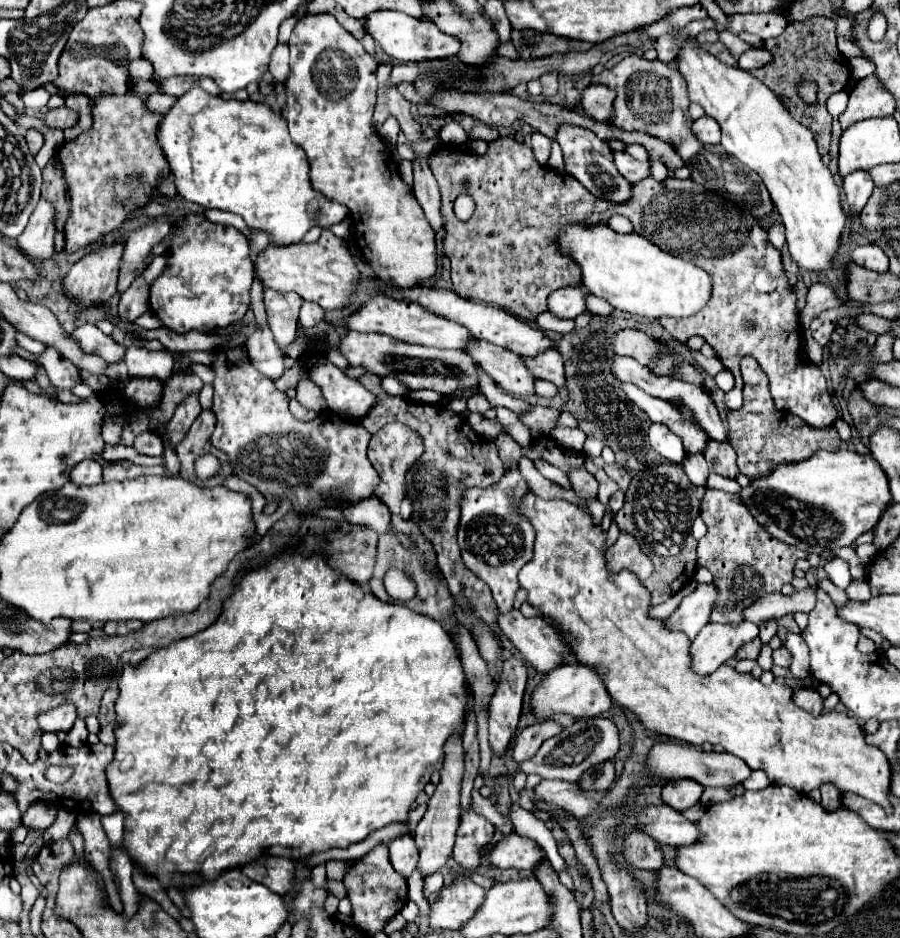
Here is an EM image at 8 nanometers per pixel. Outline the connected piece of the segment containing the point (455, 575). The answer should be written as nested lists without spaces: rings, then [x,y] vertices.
[[[365,373],[361,379],[361,385],[373,393],[377,393],[379,403],[359,421],[369,433],[377,433],[383,425],[401,421],[415,429],[423,441],[425,441],[425,453],[417,461],[417,465],[407,473],[407,497],[413,501],[413,521],[421,527],[423,535],[435,545],[437,551],[437,563],[449,583],[451,595],[457,599],[459,605],[467,605],[487,627],[493,627],[493,631],[499,631],[497,617],[499,609],[497,603],[493,603],[489,587],[475,577],[463,563],[459,545],[457,545],[457,523],[459,523],[459,499],[461,493],[467,487],[480,487],[482,489],[497,483],[503,477],[503,463],[499,459],[495,443],[483,439],[479,433],[475,433],[463,415],[453,413],[445,405],[425,405],[407,401],[403,397],[389,397],[381,389],[381,377],[373,373]]]

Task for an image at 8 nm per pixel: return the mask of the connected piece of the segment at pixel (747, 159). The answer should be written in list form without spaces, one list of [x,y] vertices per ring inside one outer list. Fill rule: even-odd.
[[[685,41],[679,53],[679,59],[675,59],[675,65],[679,73],[687,79],[689,87],[689,99],[693,103],[699,103],[709,117],[713,117],[723,131],[721,145],[723,149],[737,157],[741,163],[751,167],[759,177],[765,181],[769,195],[781,215],[781,221],[785,225],[787,235],[787,247],[791,253],[791,259],[807,271],[827,271],[833,267],[833,259],[841,245],[841,233],[847,223],[847,215],[841,207],[841,191],[833,181],[831,171],[821,163],[821,155],[817,151],[813,133],[797,123],[791,113],[785,109],[785,105],[779,101],[779,97],[765,87],[759,79],[755,79],[751,73],[739,69],[739,67],[727,67],[717,57],[707,55],[699,49],[697,41]]]

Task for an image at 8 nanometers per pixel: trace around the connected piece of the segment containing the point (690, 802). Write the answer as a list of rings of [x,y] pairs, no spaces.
[[[679,779],[679,781],[671,781],[663,787],[663,801],[673,809],[683,811],[683,809],[693,807],[699,801],[701,793],[703,793],[703,787],[697,781]]]

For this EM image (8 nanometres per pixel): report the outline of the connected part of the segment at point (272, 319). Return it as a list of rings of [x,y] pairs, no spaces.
[[[263,291],[267,323],[275,335],[275,343],[279,345],[279,349],[285,349],[295,339],[301,303],[303,299],[297,293],[281,295],[279,291]]]

